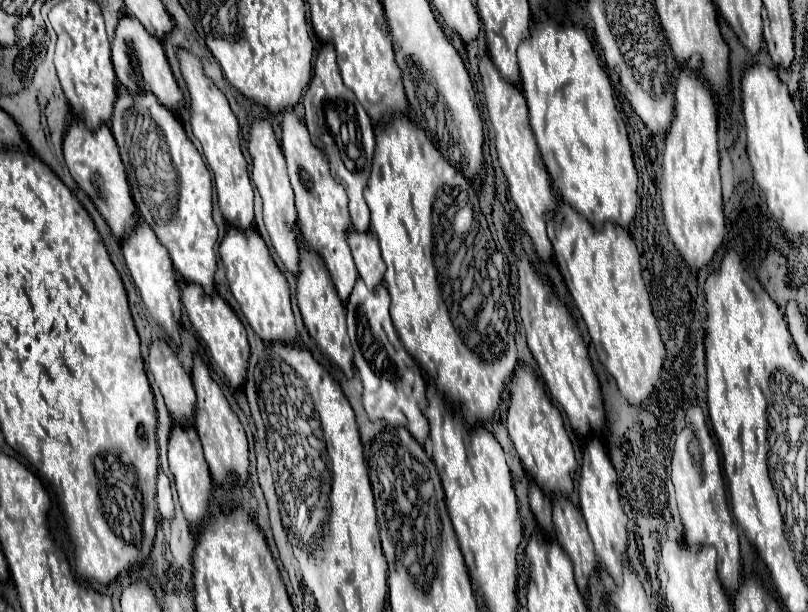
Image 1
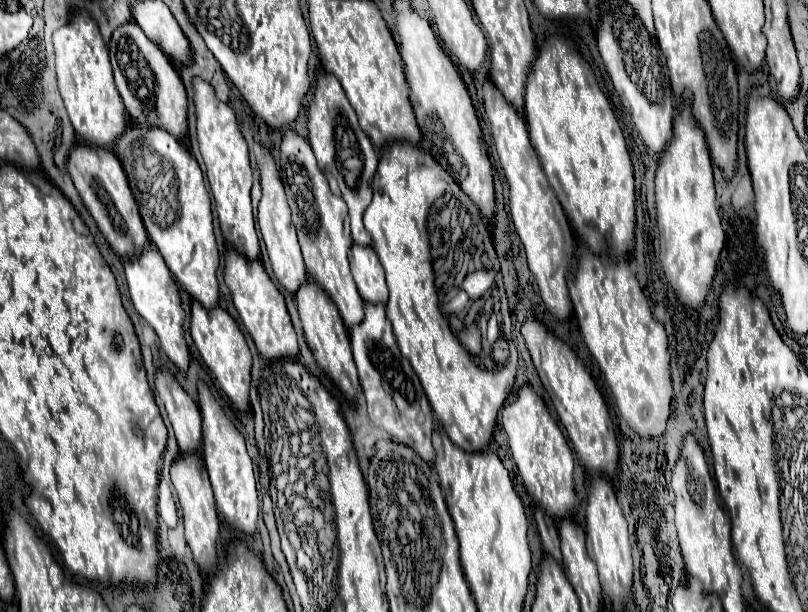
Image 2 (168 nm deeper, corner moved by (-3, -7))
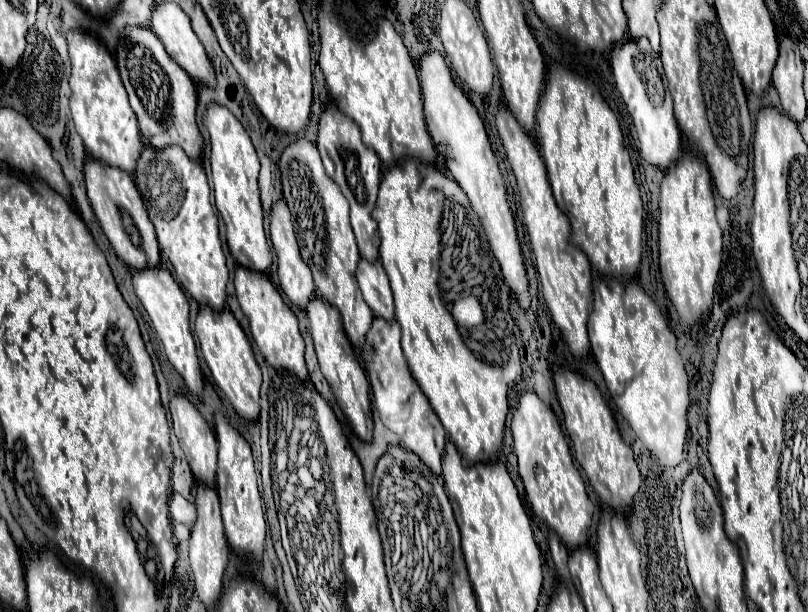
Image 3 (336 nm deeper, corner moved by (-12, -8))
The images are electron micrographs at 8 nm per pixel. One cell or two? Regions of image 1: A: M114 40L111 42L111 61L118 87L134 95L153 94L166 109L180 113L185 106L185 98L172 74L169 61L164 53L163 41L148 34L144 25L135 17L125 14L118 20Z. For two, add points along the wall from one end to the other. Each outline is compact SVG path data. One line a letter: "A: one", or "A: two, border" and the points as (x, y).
A: one

